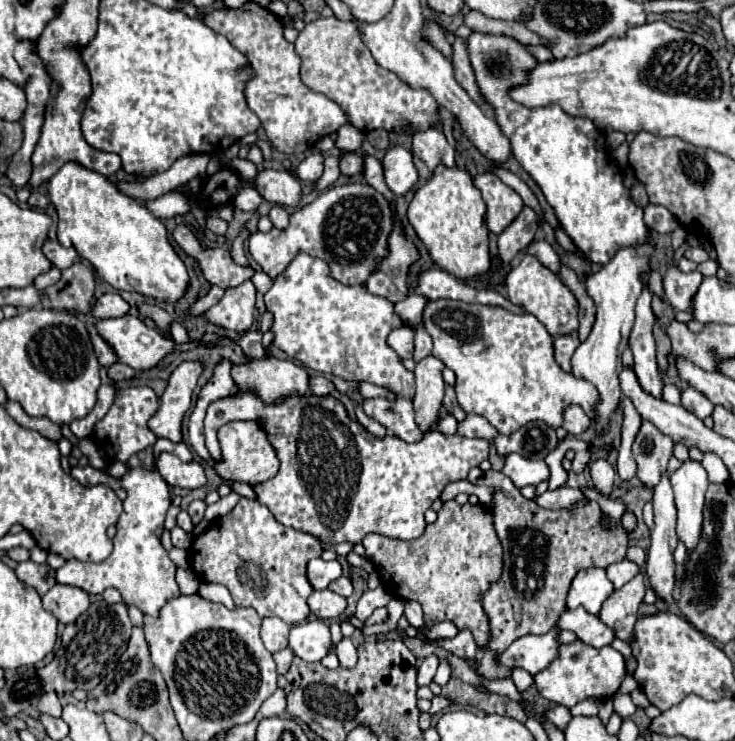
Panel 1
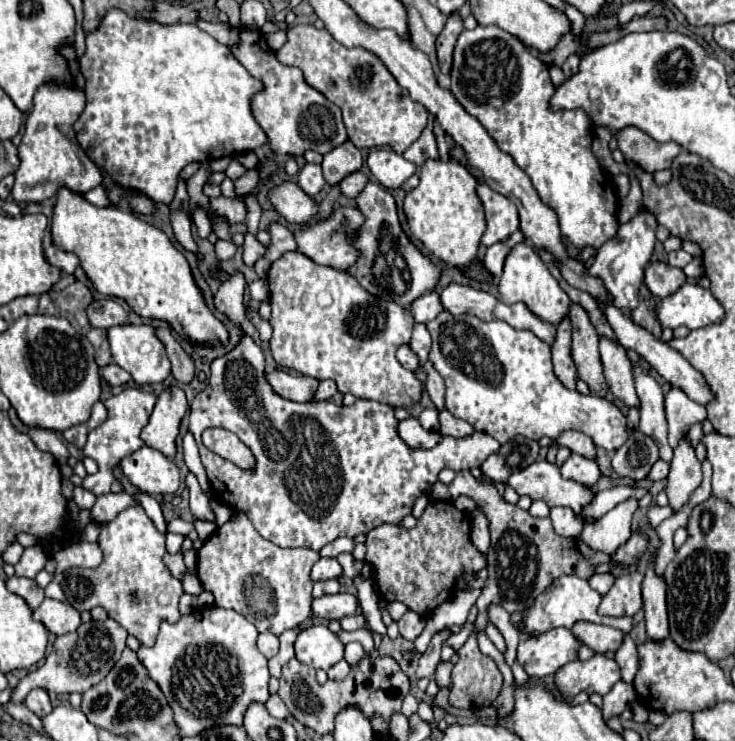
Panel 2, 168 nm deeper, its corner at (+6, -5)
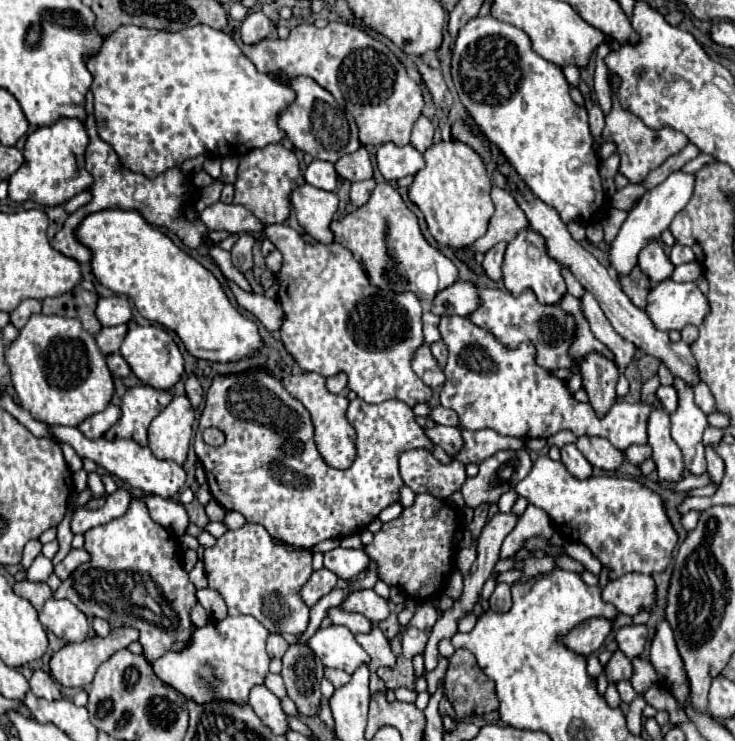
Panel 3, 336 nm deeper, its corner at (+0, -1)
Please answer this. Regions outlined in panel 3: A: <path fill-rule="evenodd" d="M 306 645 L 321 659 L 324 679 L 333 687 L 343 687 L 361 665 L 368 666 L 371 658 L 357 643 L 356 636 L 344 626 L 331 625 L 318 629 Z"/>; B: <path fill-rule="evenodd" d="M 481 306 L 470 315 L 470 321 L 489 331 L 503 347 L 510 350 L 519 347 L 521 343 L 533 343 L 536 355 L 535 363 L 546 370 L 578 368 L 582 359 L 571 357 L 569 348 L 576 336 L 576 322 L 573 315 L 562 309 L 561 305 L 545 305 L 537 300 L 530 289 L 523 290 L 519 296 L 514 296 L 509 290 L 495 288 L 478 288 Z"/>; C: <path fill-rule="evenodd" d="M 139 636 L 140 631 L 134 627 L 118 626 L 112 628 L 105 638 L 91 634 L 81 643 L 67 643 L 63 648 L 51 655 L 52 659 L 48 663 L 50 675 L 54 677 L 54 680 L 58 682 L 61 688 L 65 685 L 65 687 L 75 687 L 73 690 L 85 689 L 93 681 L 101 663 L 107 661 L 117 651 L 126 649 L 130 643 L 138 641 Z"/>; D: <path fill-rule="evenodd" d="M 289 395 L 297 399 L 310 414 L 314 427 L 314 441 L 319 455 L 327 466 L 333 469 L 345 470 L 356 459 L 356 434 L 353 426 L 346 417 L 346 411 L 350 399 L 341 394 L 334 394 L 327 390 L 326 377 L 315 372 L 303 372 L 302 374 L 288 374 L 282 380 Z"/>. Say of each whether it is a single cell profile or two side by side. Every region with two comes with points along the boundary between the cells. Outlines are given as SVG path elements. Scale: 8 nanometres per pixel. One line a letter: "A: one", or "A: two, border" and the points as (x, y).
A: two, border (324, 668), (334, 667), (350, 674)
B: one
C: one
D: one

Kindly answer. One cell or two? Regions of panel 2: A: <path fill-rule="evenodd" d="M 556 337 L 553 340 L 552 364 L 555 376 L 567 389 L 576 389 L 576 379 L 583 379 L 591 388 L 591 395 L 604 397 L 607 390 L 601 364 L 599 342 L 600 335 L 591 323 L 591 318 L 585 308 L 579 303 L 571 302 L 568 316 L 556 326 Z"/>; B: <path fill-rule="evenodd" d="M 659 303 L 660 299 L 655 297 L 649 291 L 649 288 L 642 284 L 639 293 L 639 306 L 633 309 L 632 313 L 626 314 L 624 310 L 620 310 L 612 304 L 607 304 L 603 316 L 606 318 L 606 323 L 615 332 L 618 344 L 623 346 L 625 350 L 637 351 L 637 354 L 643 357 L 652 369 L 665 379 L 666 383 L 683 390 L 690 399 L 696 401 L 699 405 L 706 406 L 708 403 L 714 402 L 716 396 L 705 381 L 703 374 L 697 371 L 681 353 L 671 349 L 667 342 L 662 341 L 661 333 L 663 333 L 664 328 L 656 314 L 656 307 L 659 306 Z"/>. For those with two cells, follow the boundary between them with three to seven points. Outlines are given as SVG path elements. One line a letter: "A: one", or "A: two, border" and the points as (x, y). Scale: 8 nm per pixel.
A: two, border (568, 316), (571, 328), (571, 358), (578, 377)
B: two, border (630, 314), (631, 319), (635, 323), (660, 339)

